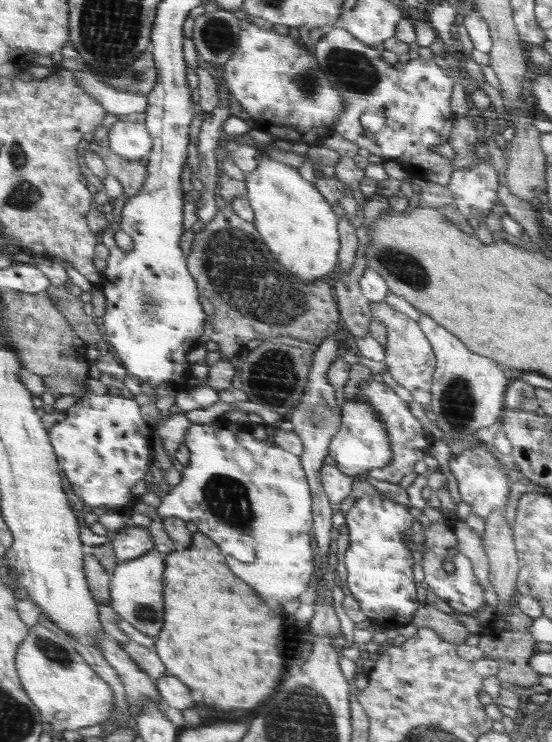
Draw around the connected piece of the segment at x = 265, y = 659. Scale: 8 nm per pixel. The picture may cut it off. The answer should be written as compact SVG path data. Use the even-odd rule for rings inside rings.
M200 530L195 532L192 546L179 546L168 555L166 630L155 648L172 674L206 692L206 704L214 704L218 710L258 710L262 702L274 698L282 678L293 671L286 670L286 654L278 646L286 618L266 614L266 602L258 600L258 594L228 570L224 558L218 544ZM206 572L214 574L214 586L222 580L232 594L206 594Z

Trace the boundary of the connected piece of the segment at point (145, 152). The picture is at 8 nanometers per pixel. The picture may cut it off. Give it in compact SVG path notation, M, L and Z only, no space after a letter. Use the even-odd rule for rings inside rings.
M118 120L109 135L110 148L128 160L140 161L149 157L155 147L153 134L147 123Z

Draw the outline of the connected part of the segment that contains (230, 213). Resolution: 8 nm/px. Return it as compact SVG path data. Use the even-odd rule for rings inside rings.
M218 208L214 219L206 223L206 227L196 234L193 250L189 256L189 269L198 282L202 296L206 297L215 308L211 331L208 333L210 340L218 344L223 358L236 356L242 350L242 346L249 344L253 339L265 341L272 337L289 336L318 347L327 336L338 332L341 314L338 314L339 308L336 308L334 298L330 302L330 286L326 284L326 280L304 283L289 270L282 270L282 280L280 280L280 264L264 246L260 232L254 224L234 214L233 208Z

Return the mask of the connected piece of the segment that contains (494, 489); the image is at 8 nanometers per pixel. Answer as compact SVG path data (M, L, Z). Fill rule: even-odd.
M476 445L472 449L466 449L456 457L451 457L449 461L450 470L456 477L458 482L459 493L461 500L467 503L472 508L472 513L478 514L485 520L487 516L493 512L492 508L506 509L504 504L507 505L508 500L508 486L512 483L508 482L508 476L504 472L500 472L496 468L496 460L494 456L490 454L490 448L488 445ZM484 452L484 456L482 456Z

